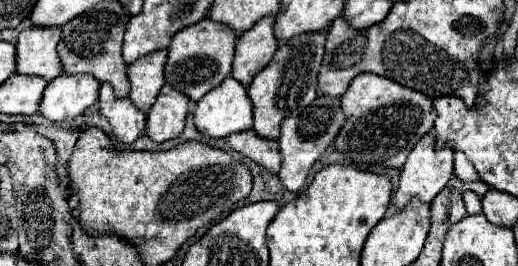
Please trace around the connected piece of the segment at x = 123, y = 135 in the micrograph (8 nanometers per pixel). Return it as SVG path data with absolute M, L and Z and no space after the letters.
M101 83L99 109L109 119L113 135L121 143L133 143L137 137L145 135L147 113L137 109L129 97L117 99L111 83Z

